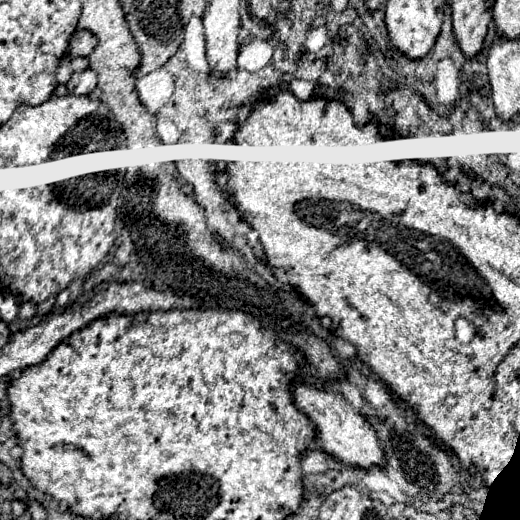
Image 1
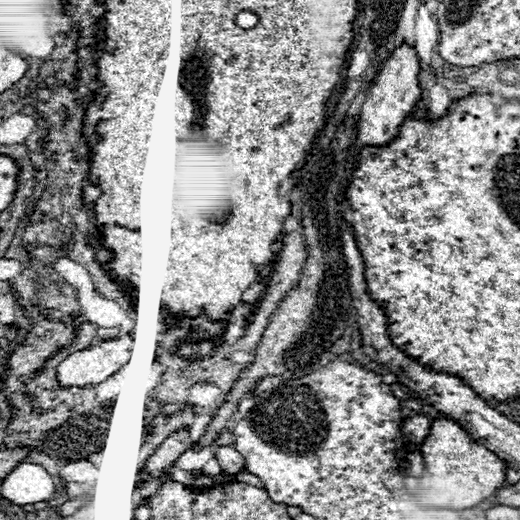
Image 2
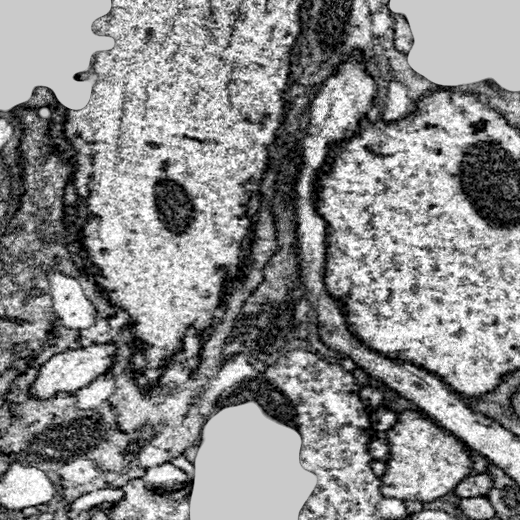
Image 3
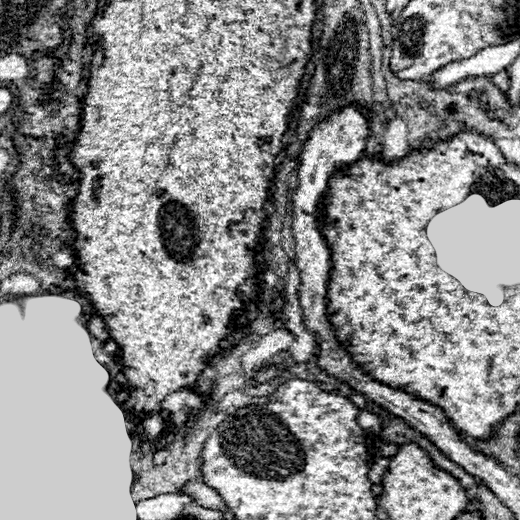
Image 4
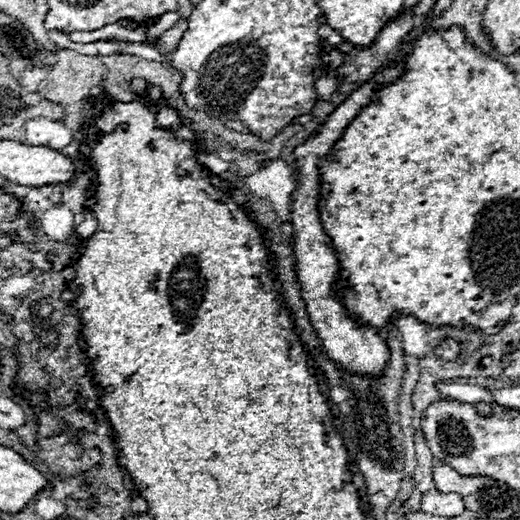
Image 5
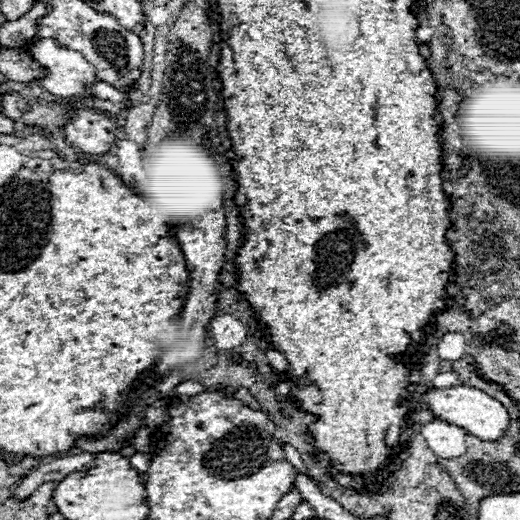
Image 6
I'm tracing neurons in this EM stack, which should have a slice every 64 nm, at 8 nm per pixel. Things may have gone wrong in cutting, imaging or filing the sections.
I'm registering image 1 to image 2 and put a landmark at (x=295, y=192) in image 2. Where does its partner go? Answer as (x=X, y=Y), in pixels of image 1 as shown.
(x=276, y=281)

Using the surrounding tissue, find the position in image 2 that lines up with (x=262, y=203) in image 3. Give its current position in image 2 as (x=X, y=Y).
(x=299, y=210)

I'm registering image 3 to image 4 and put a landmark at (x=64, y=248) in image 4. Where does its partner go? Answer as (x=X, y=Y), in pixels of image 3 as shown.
(x=63, y=228)

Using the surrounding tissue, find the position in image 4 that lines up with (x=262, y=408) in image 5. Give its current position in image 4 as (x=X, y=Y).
(x=230, y=107)

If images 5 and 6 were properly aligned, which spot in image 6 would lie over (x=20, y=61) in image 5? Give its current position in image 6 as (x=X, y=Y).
(x=448, y=507)

